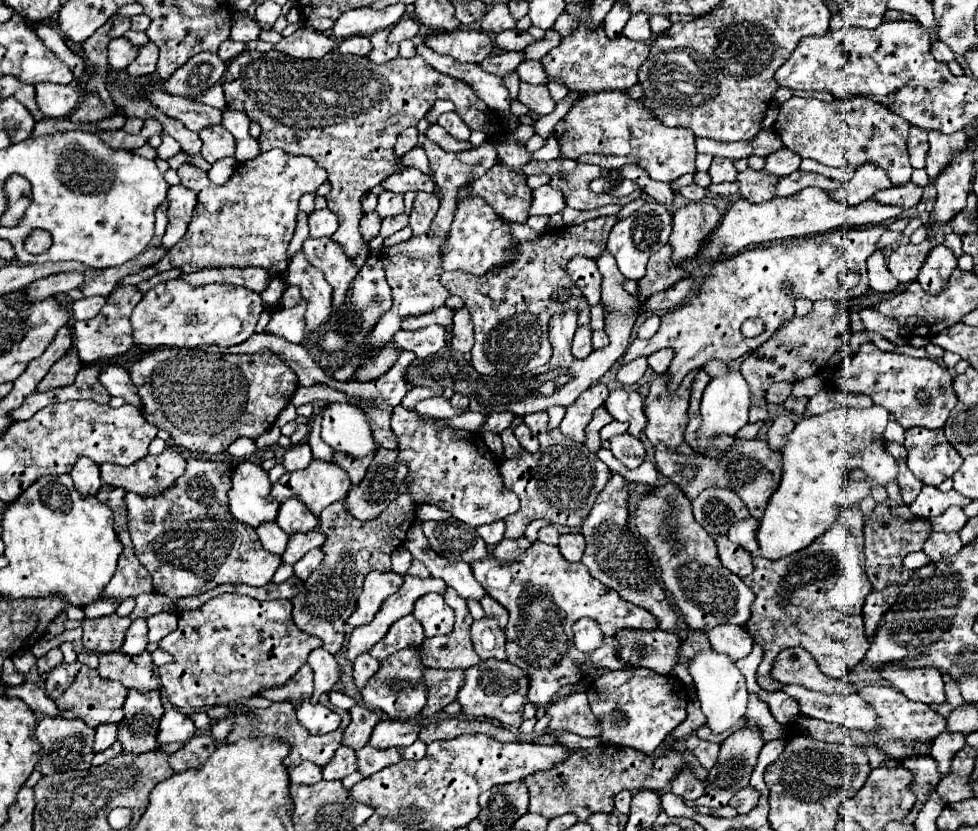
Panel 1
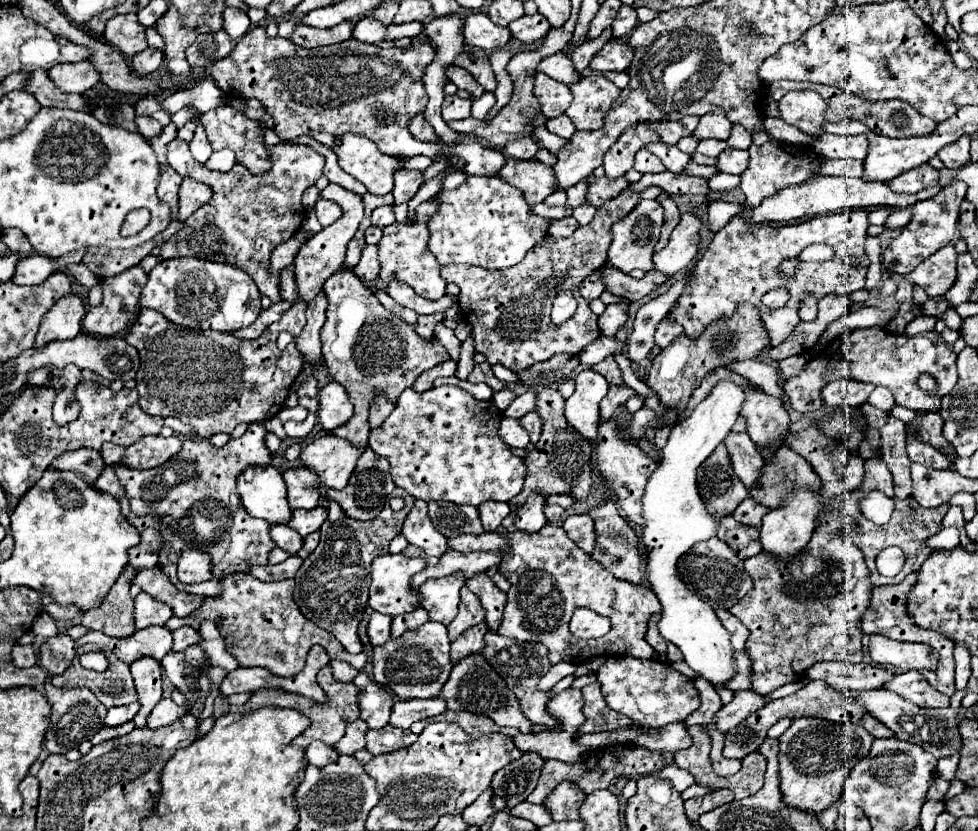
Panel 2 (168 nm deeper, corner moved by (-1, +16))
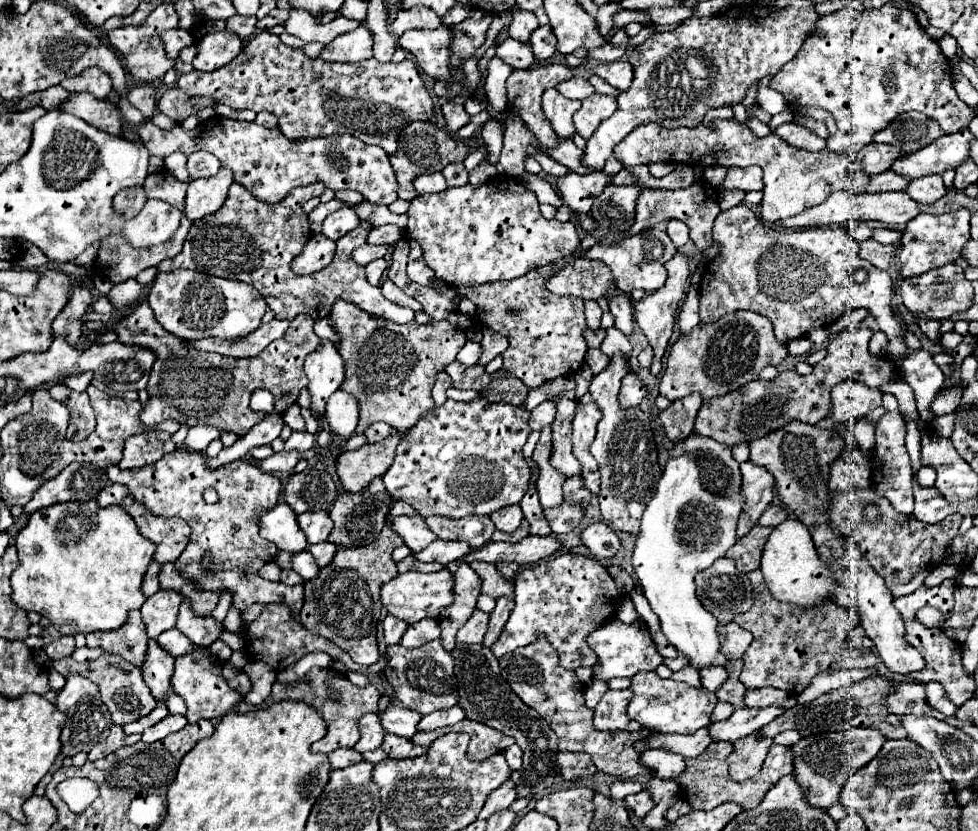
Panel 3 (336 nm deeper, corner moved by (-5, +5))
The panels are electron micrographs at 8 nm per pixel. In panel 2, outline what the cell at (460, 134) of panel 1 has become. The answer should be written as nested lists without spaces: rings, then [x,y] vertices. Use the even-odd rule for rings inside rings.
[[[445,96],[443,100],[443,120],[463,120],[471,116],[471,100],[463,100],[459,96]]]

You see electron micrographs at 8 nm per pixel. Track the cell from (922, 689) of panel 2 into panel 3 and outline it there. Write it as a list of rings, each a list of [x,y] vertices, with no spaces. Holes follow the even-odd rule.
[[[927,683],[925,689],[927,689],[927,701],[929,701],[931,707],[935,707],[937,711],[941,711],[947,717],[955,715],[957,707],[951,703],[951,699],[947,697],[945,687],[941,683]]]

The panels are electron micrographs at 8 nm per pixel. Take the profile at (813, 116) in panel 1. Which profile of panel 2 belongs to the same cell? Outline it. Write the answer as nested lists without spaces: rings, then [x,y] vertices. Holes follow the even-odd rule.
[[[797,90],[797,92],[787,92],[779,100],[779,110],[781,118],[799,128],[807,136],[819,138],[823,134],[823,124],[825,120],[825,110],[827,104],[821,98],[821,94],[813,90]]]

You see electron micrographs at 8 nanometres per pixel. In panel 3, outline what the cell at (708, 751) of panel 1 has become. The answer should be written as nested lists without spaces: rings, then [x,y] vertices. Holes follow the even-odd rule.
[[[759,687],[759,689],[747,689],[745,693],[745,703],[747,707],[769,707],[769,705],[777,705],[777,707],[795,707],[795,697],[787,691],[775,689],[775,687]]]

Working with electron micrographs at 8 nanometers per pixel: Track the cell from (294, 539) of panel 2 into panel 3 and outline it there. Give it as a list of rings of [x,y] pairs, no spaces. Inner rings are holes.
[[[301,551],[299,555],[293,555],[293,571],[297,571],[303,581],[313,581],[319,575],[319,565],[309,551]]]

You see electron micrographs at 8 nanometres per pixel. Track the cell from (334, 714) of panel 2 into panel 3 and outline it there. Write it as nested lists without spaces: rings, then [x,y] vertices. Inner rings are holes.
[[[315,667],[307,673],[305,679],[301,681],[295,681],[291,685],[281,685],[279,681],[273,685],[273,693],[259,705],[261,709],[267,709],[271,707],[273,703],[277,701],[285,701],[285,699],[297,699],[297,701],[303,701],[311,707],[315,707],[317,711],[321,711],[323,719],[327,721],[327,735],[313,743],[311,745],[311,751],[313,753],[331,753],[339,747],[353,747],[357,741],[359,741],[359,717],[363,713],[377,713],[377,701],[379,701],[381,693],[377,691],[375,685],[365,685],[365,687],[357,687],[353,685],[343,673],[331,669],[331,667]]]

